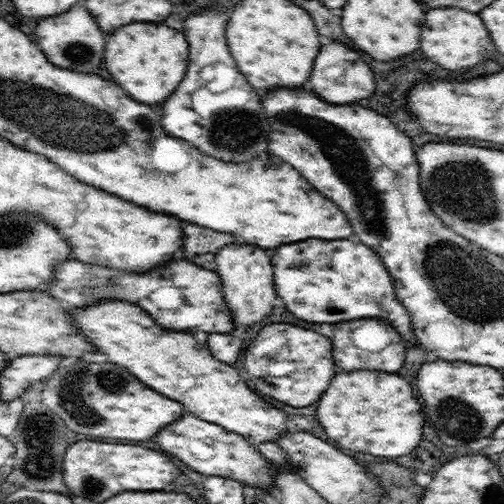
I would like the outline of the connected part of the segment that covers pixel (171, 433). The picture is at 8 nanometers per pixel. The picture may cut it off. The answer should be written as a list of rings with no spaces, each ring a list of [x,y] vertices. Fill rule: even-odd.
[[[184,412],[177,421],[164,426],[156,434],[156,442],[162,450],[178,456],[182,462],[186,462],[194,472],[206,474],[206,476],[219,476],[233,478],[235,481],[247,485],[269,486],[275,489],[275,470],[271,468],[272,463],[263,454],[252,446],[242,435],[223,426],[206,422],[196,415]]]

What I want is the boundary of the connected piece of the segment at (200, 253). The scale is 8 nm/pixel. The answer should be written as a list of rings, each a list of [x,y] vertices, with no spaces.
[[[182,222],[186,244],[184,244],[184,259],[216,271],[216,253],[227,244],[238,242],[234,234],[220,233],[208,228],[202,228],[191,222]]]

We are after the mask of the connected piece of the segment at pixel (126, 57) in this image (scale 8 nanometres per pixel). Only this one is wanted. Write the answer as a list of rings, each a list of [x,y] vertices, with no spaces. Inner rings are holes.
[[[134,22],[118,28],[106,38],[104,64],[116,84],[120,84],[134,100],[144,104],[160,104],[182,82],[188,68],[188,40],[182,32],[170,30],[166,24]]]

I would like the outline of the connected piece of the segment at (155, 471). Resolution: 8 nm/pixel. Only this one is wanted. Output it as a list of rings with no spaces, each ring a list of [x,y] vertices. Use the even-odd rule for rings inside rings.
[[[80,440],[66,450],[64,482],[72,494],[92,502],[104,502],[124,490],[162,490],[180,474],[180,468],[164,454],[132,444],[108,444]]]

